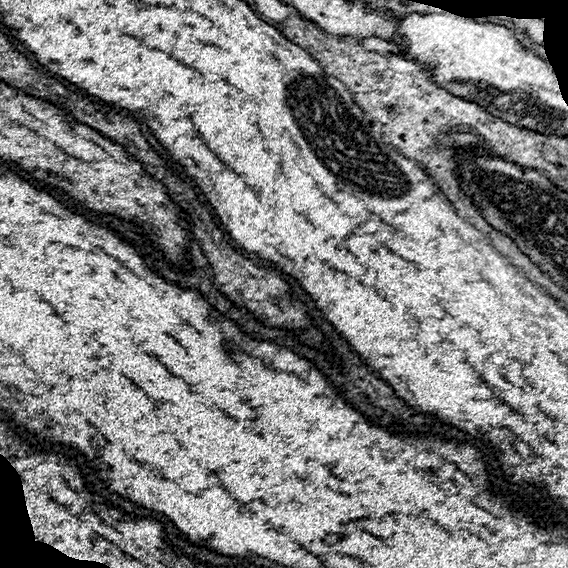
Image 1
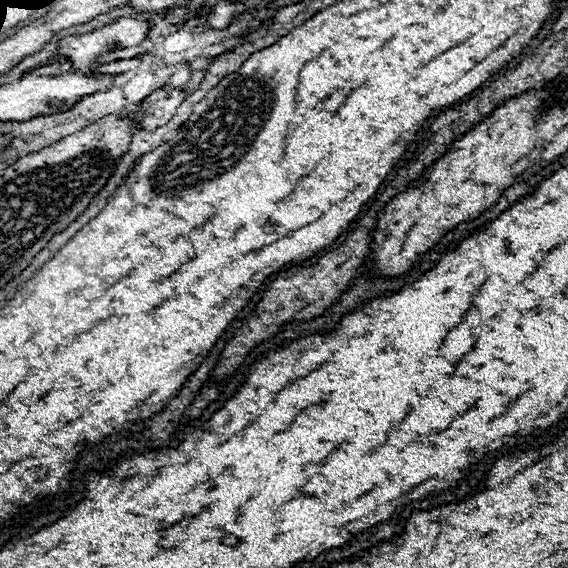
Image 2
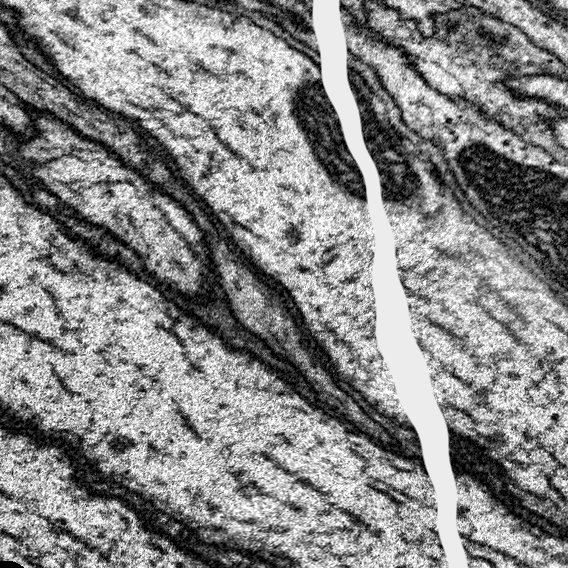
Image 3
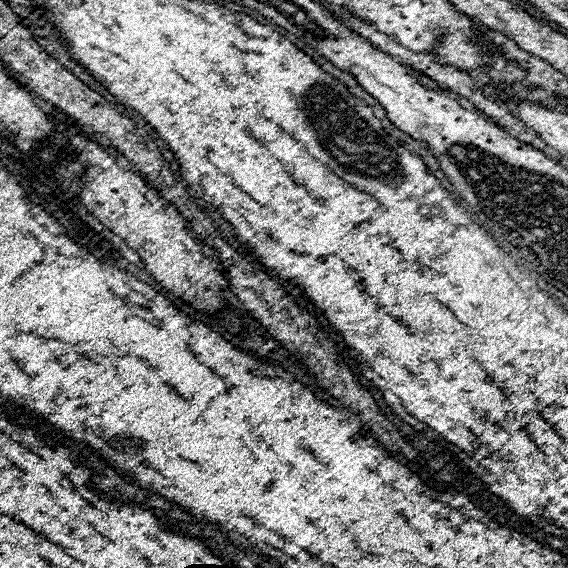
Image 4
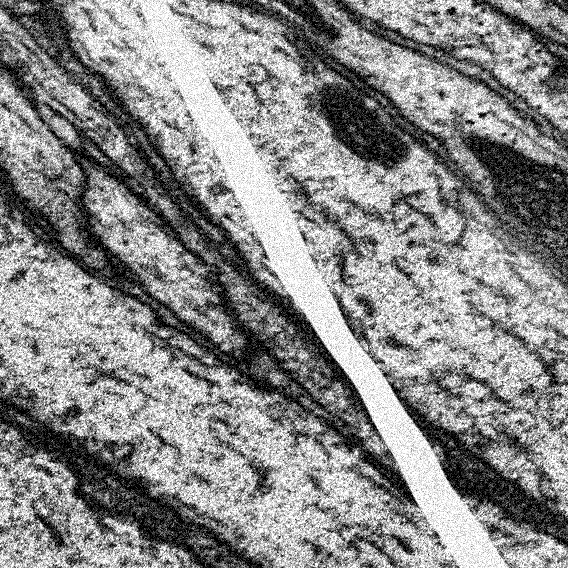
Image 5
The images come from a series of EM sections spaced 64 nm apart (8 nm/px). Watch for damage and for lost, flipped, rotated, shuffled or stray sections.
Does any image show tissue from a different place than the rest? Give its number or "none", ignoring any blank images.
none

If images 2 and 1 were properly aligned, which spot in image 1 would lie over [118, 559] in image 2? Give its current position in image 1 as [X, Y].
[447, 554]

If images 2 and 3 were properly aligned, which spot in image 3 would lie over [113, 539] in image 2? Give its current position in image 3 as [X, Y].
[473, 533]

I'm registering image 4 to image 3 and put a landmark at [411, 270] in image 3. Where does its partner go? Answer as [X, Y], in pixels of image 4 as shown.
[411, 260]

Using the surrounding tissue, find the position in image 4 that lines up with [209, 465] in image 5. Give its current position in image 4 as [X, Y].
[223, 457]

